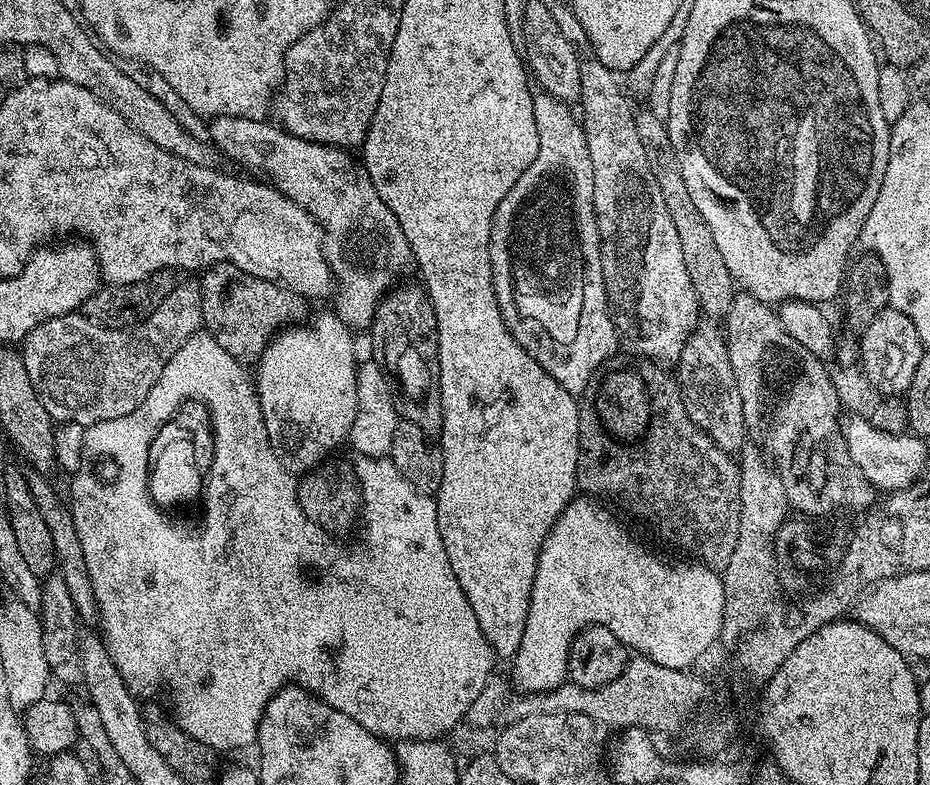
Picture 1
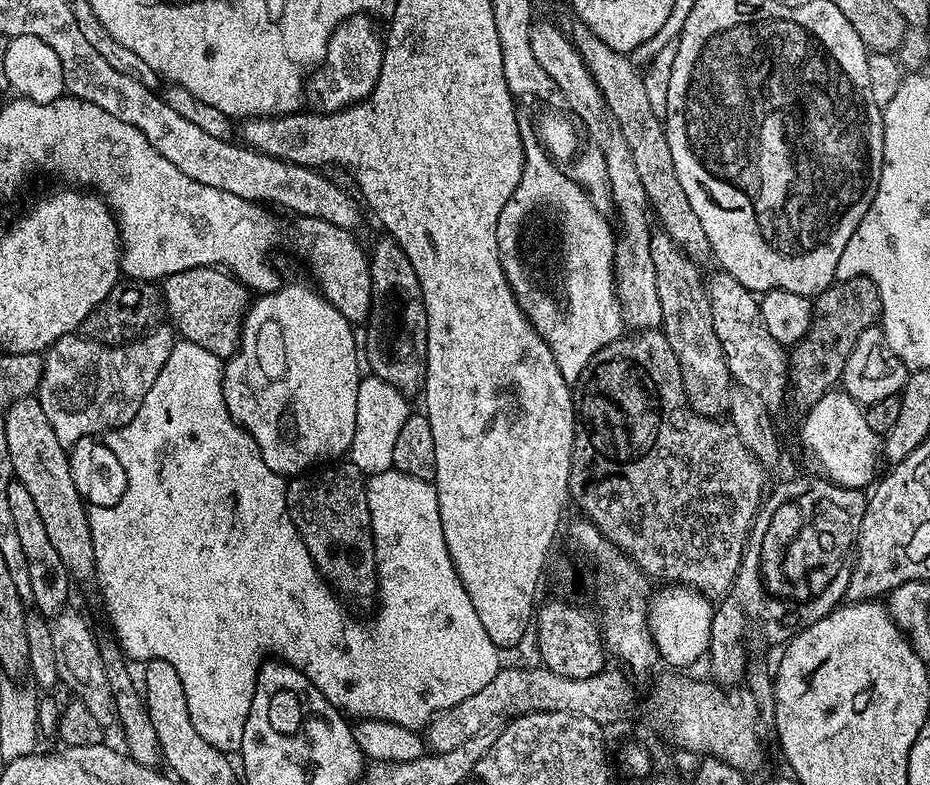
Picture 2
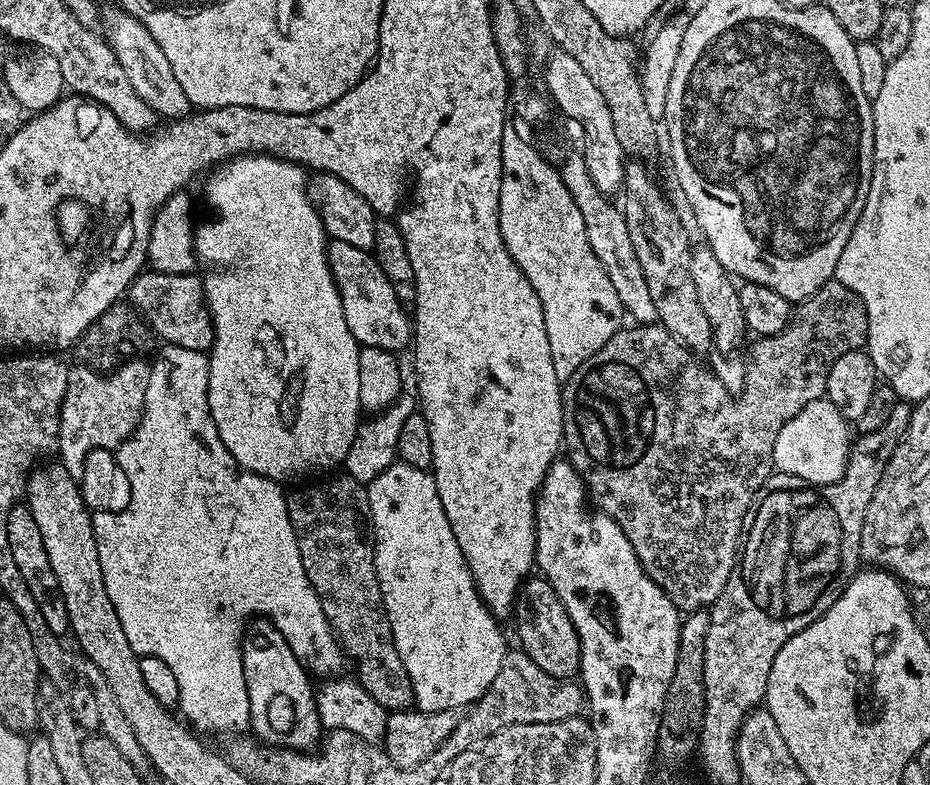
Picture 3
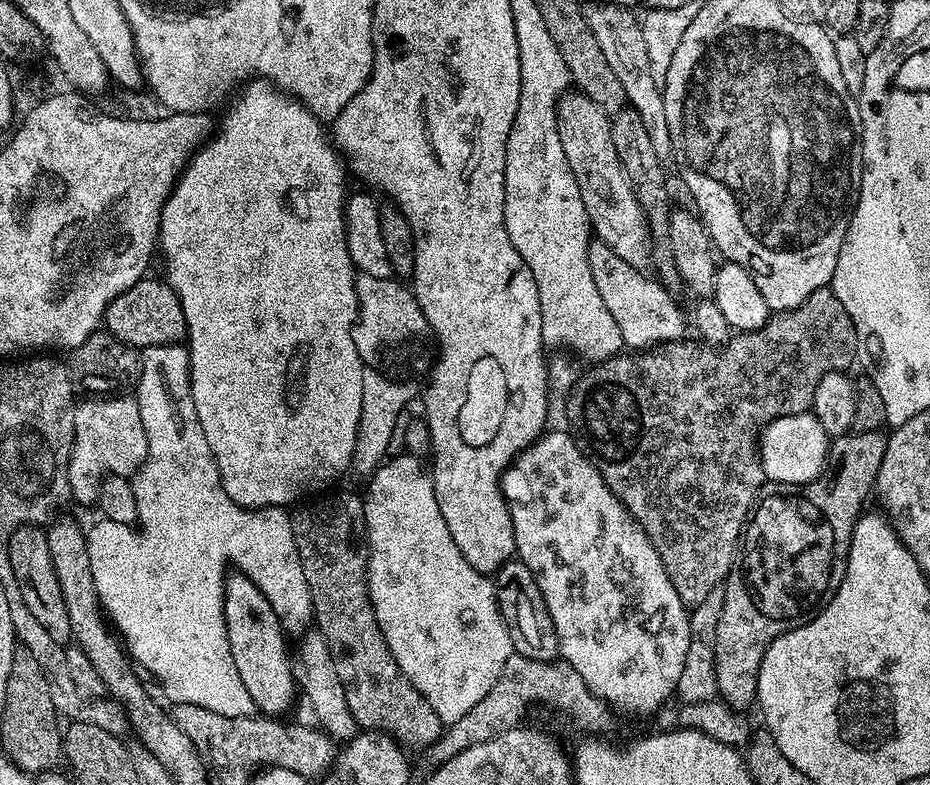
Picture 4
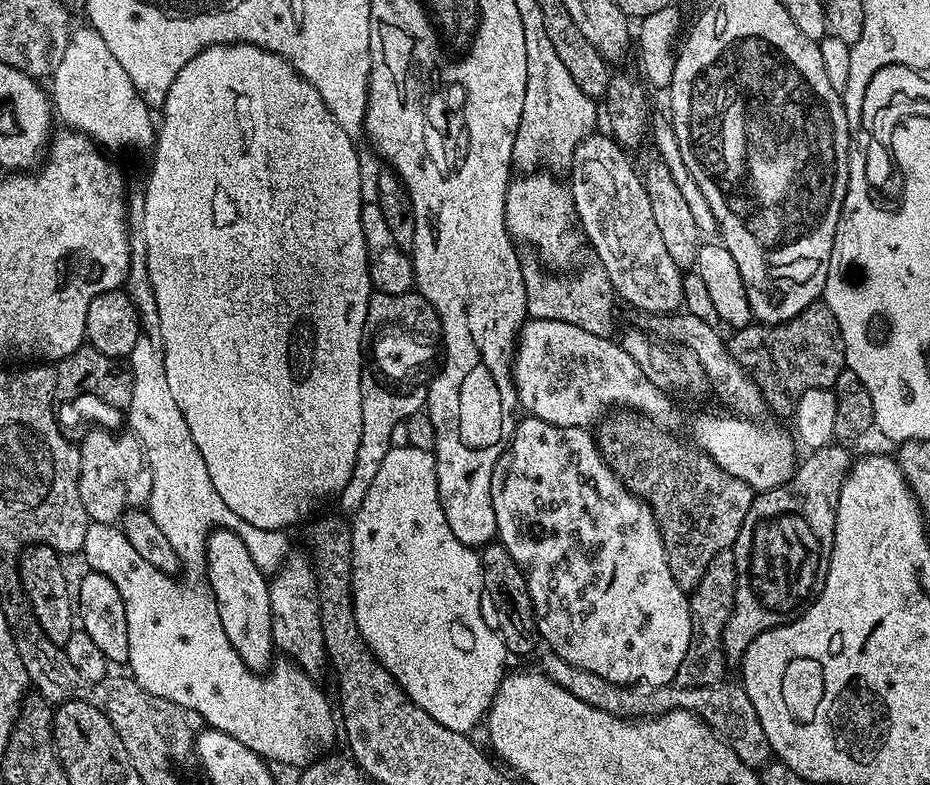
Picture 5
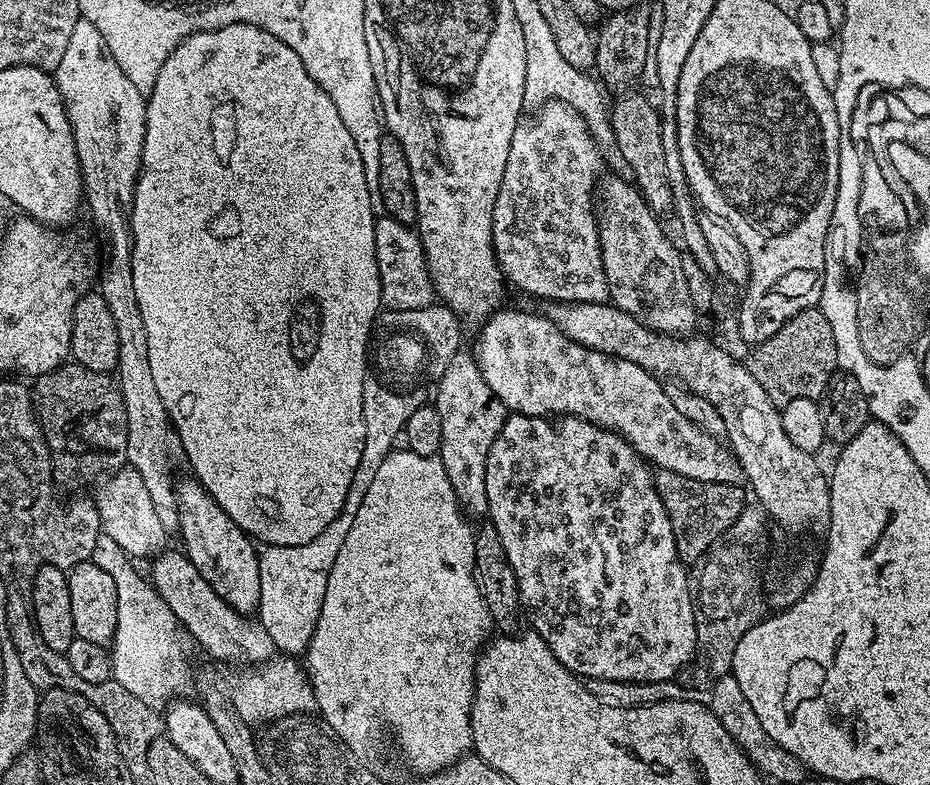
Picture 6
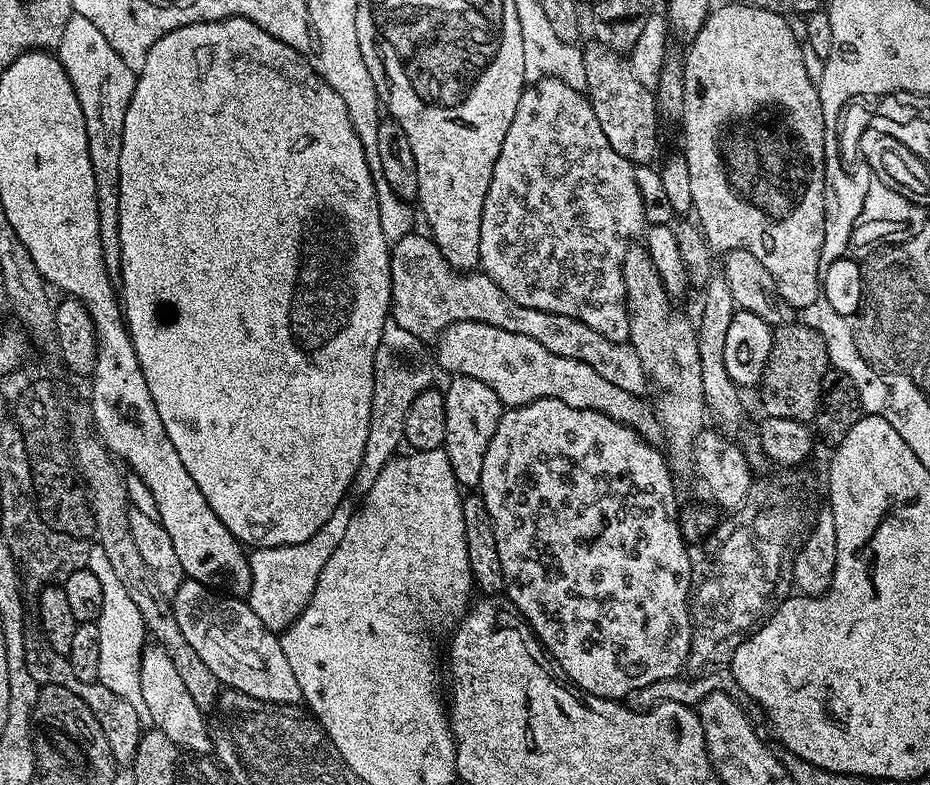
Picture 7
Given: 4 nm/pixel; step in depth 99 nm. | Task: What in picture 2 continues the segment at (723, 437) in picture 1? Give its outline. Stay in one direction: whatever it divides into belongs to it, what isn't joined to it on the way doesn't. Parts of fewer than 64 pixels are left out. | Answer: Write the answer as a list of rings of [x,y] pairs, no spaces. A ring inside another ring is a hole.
[[[653,231],[651,238],[650,258],[656,271],[658,302],[662,302],[660,328],[678,358],[688,406],[700,416],[723,417],[728,410],[734,381],[728,373],[728,359],[722,350],[722,342],[718,342],[718,334],[714,334],[705,277],[700,277],[697,261],[691,260],[664,231]]]

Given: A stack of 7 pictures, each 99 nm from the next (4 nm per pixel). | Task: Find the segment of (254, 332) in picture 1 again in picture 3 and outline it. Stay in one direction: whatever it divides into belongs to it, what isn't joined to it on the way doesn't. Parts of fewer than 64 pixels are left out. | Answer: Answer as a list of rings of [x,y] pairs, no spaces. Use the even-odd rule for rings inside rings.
[[[145,270],[133,280],[126,293],[145,324],[165,345],[207,353],[212,346],[212,318],[204,303],[204,286],[196,274],[166,274]]]

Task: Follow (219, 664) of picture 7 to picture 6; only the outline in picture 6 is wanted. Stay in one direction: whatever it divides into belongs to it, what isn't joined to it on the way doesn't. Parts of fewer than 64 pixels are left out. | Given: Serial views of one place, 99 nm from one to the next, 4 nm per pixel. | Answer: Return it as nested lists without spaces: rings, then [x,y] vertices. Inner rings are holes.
[[[165,550],[159,553],[151,564],[152,587],[164,599],[166,606],[170,606],[181,629],[187,635],[189,632],[214,659],[258,666],[275,657],[276,649],[270,642],[270,634],[266,634],[259,619],[249,618],[243,612],[236,612],[222,598],[218,598],[210,582],[202,578],[198,566],[194,566],[194,562],[190,562],[190,558],[185,556],[183,551]]]

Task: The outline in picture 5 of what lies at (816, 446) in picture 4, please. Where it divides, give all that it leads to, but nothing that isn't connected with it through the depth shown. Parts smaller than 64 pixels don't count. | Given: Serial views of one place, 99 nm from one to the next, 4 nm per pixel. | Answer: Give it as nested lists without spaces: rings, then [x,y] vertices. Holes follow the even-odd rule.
[[[735,414],[723,415],[698,417],[692,424],[691,443],[722,470],[726,470],[731,476],[742,478],[757,493],[787,484],[798,467],[797,445],[794,443],[793,433],[783,432],[780,428],[767,428],[760,424],[764,422],[757,422],[752,418],[741,418]]]

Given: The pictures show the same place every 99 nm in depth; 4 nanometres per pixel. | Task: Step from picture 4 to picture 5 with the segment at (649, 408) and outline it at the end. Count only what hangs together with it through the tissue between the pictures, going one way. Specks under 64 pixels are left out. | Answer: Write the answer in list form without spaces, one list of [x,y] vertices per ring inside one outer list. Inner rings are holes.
[[[817,302],[802,310],[794,318],[781,324],[761,324],[751,322],[744,328],[737,328],[727,337],[728,352],[742,367],[748,371],[752,381],[760,387],[764,395],[765,405],[776,412],[795,413],[798,398],[806,394],[806,390],[815,388],[832,388],[838,374],[846,366],[844,363],[844,343],[842,330],[838,326],[838,318],[834,318],[827,303]],[[612,418],[601,419],[594,432],[600,455],[614,470],[614,474],[618,474],[621,482],[639,500],[650,506],[660,527],[666,562],[670,566],[670,574],[674,574],[674,582],[678,582],[678,586],[685,590],[696,588],[702,574],[706,574],[706,566],[714,562],[719,552],[729,551],[735,545],[742,530],[742,522],[746,518],[746,510],[750,510],[752,505],[754,490],[742,478],[736,478],[722,470],[708,455],[691,443],[679,444],[667,431],[653,430],[651,427],[640,428],[639,419],[608,419]]]

